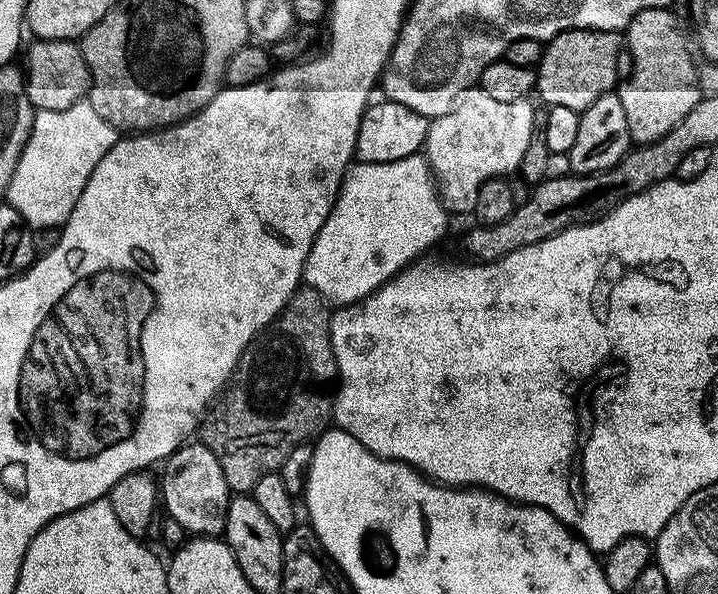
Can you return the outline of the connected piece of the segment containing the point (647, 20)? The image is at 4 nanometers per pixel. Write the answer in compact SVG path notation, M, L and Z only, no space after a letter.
M666 8L646 10L638 14L626 29L626 52L627 55L628 52L632 55L632 73L629 76L627 73L626 79L619 85L618 94L622 98L622 107L626 110L632 143L636 146L653 144L666 138L666 134L670 134L670 130L674 130L674 126L678 126L678 122L682 122L682 118L686 118L690 110L694 110L694 106L698 106L702 99L690 37L681 17L675 11Z

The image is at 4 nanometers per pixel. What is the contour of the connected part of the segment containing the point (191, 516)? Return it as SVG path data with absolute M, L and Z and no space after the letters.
M189 442L180 451L174 453L166 461L168 468L162 475L162 508L174 522L184 527L185 533L196 538L220 538L226 530L228 507L234 495L226 482L226 474L222 474L222 466L218 466L218 458L214 458L212 451L203 442Z

